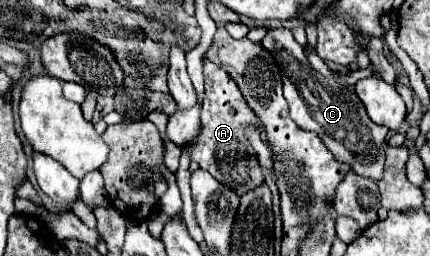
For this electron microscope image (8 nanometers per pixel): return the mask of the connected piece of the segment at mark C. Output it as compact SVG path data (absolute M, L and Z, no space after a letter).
M270 29L268 35L262 39L262 45L278 61L278 67L282 71L284 97L290 105L290 117L298 123L298 127L318 133L318 137L326 143L334 157L348 163L352 171L378 181L384 167L382 143L388 135L388 129L370 121L362 101L356 97L354 91L342 87L332 79L322 77L312 69L304 55L304 47L294 41L290 29Z

